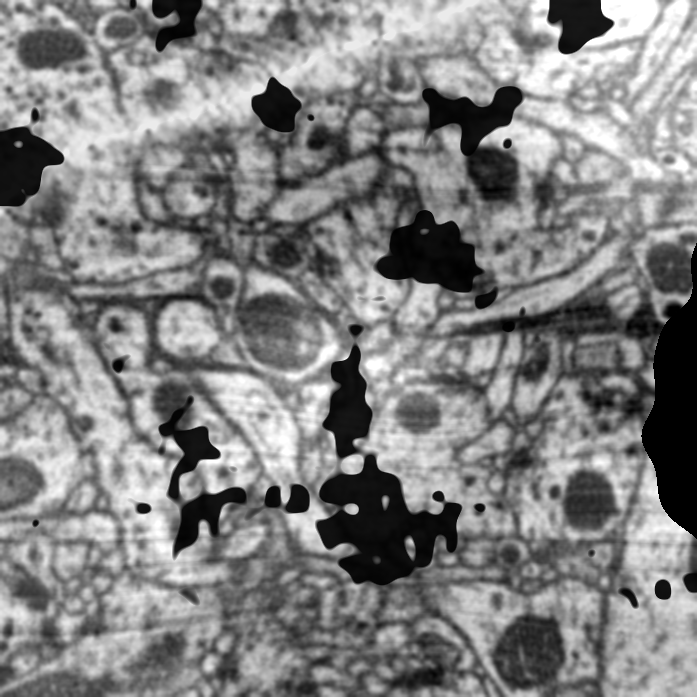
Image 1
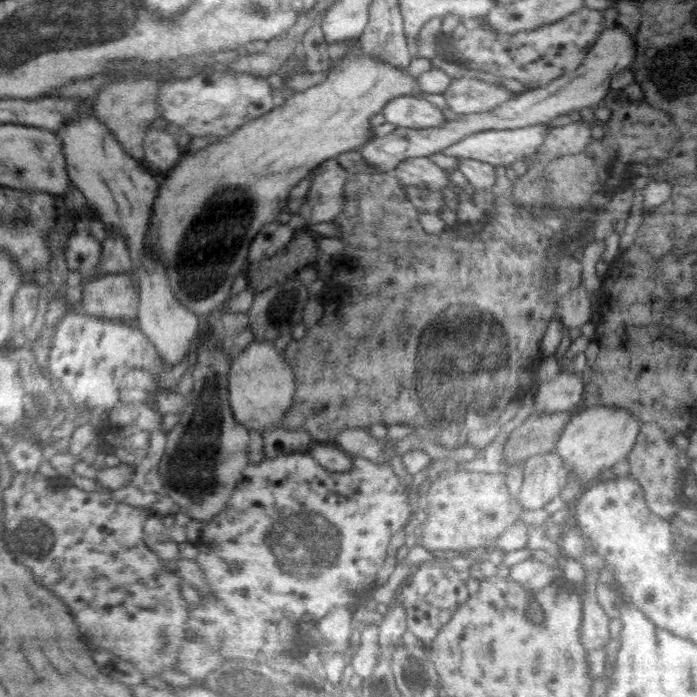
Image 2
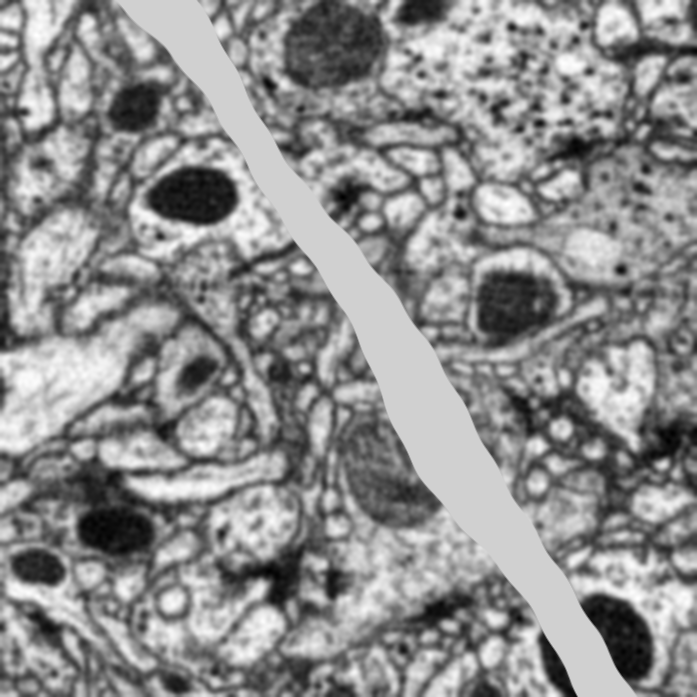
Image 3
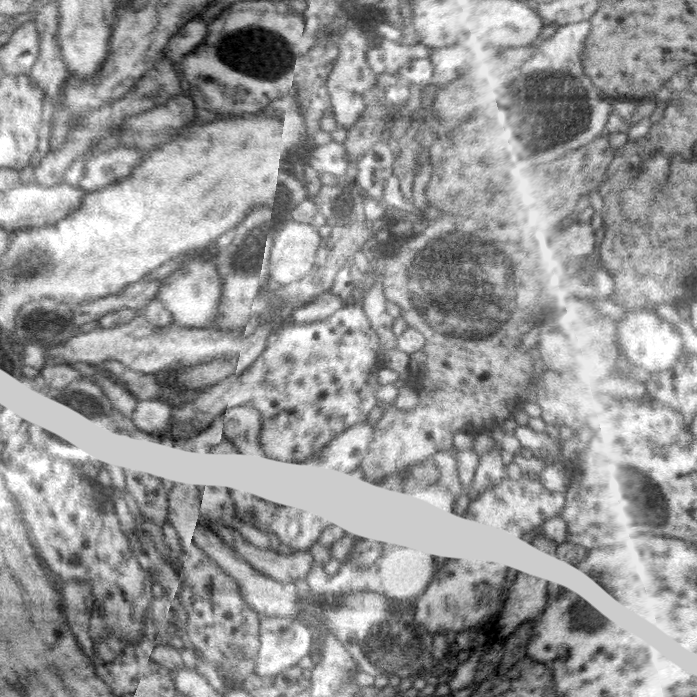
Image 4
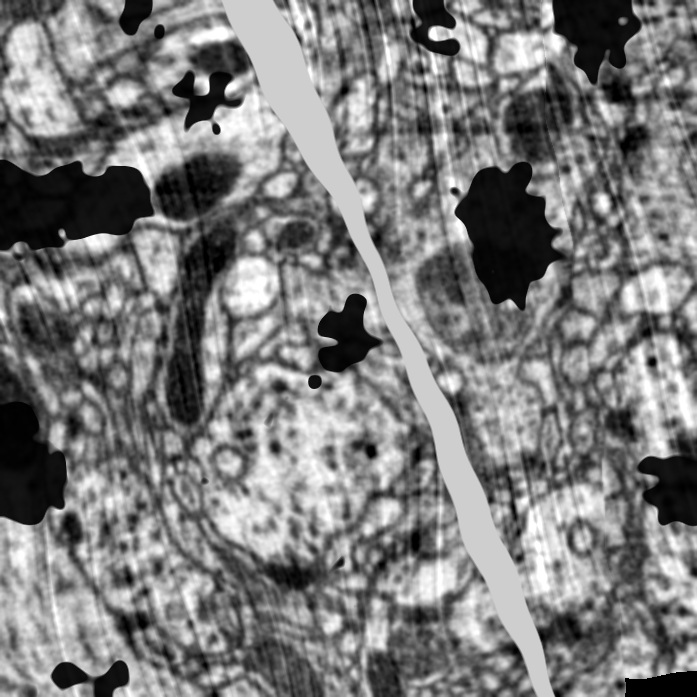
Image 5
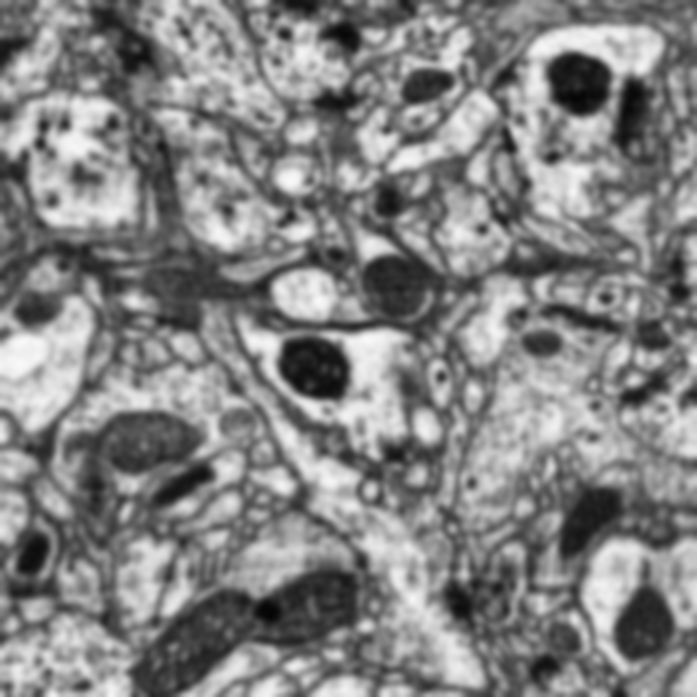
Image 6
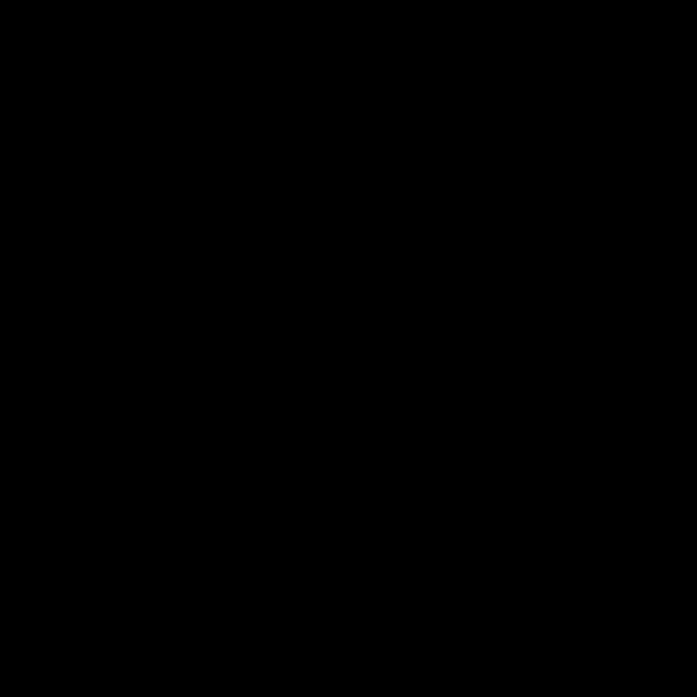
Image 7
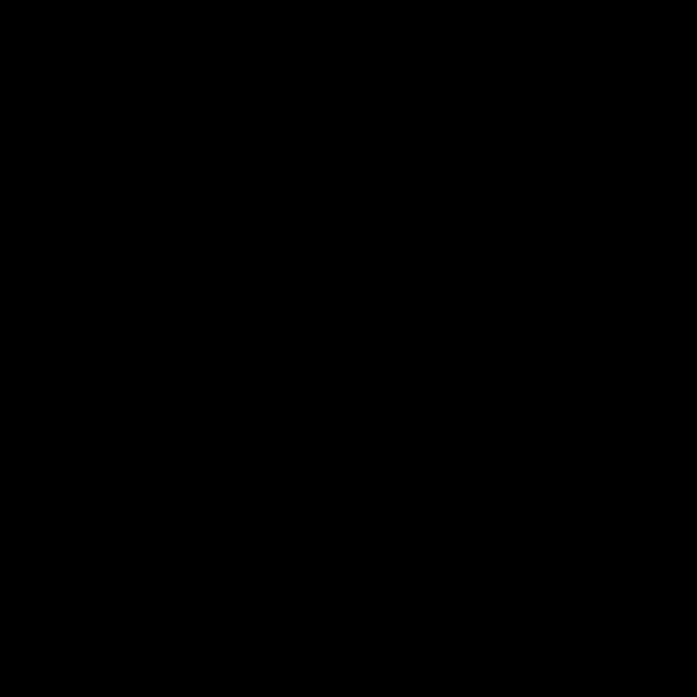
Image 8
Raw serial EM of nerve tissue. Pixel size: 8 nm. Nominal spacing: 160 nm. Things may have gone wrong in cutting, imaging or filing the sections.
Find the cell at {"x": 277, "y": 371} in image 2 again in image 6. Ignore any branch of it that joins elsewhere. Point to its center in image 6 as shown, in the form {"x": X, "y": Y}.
{"x": 306, "y": 295}

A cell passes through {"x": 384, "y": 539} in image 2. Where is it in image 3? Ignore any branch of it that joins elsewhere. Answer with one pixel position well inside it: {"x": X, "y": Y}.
{"x": 251, "y": 532}

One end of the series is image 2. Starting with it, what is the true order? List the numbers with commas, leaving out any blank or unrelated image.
2, 5, 4, 3, 1, 6

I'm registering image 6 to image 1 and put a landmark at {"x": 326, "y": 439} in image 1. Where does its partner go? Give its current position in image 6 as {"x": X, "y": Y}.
{"x": 454, "y": 383}

